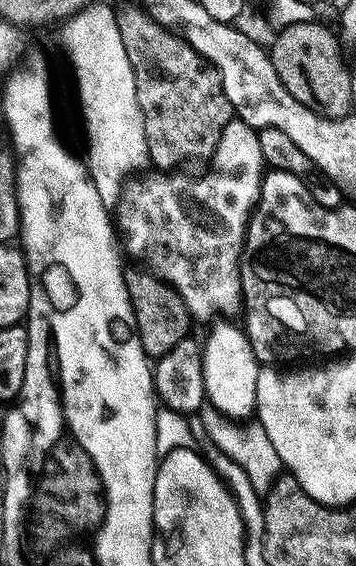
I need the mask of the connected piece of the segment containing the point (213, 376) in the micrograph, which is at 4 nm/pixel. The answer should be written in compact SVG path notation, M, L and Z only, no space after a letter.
M218 321L202 345L202 367L206 400L227 419L246 417L255 412L256 379L260 364L254 357L245 332L230 321Z

